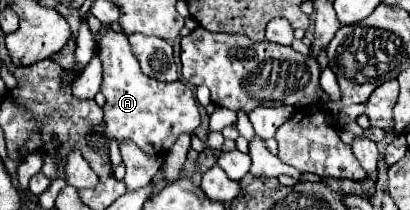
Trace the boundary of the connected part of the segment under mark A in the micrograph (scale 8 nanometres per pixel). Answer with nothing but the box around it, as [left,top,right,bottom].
[86,30,200,156]

